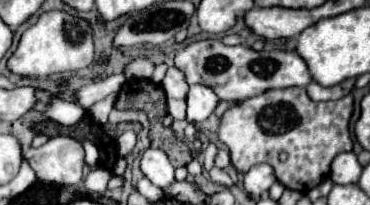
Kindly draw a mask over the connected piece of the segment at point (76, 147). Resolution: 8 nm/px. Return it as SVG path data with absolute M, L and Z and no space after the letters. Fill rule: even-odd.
M49 138L39 148L25 148L23 158L31 164L41 182L73 186L83 180L83 146L75 138Z

